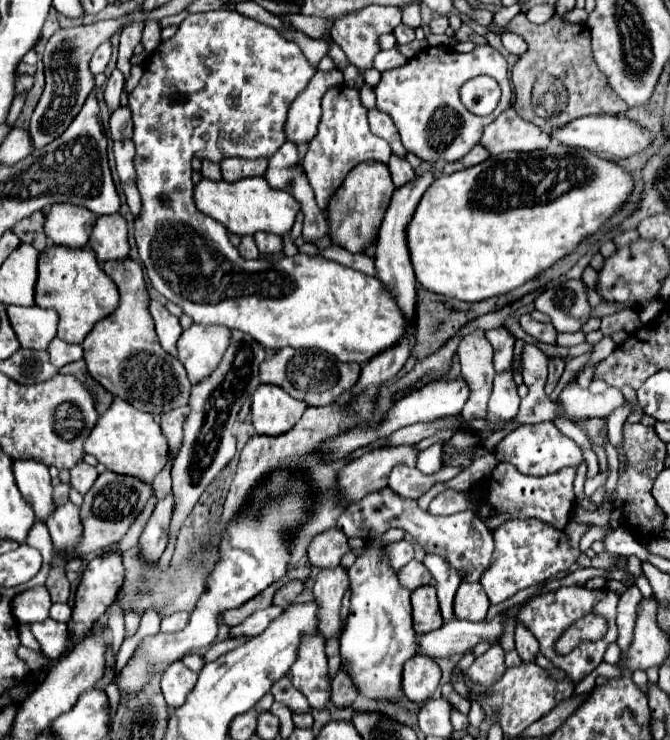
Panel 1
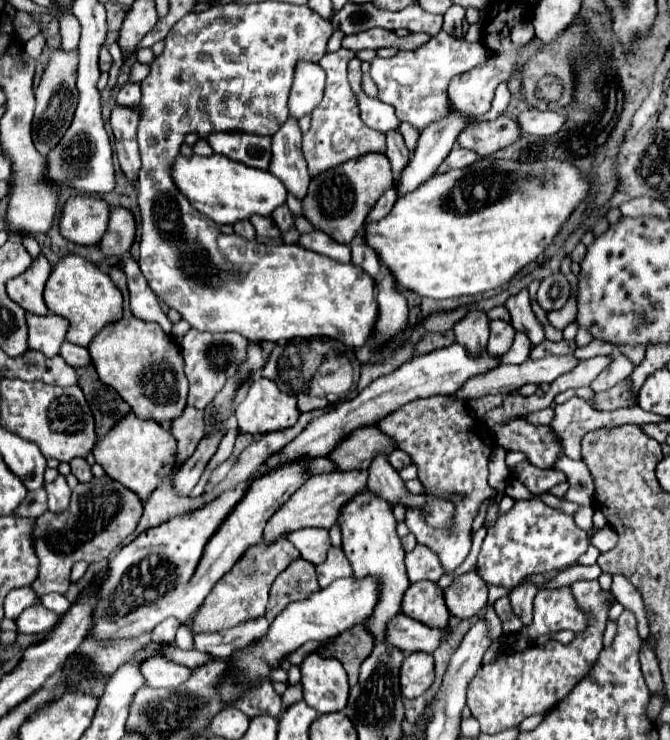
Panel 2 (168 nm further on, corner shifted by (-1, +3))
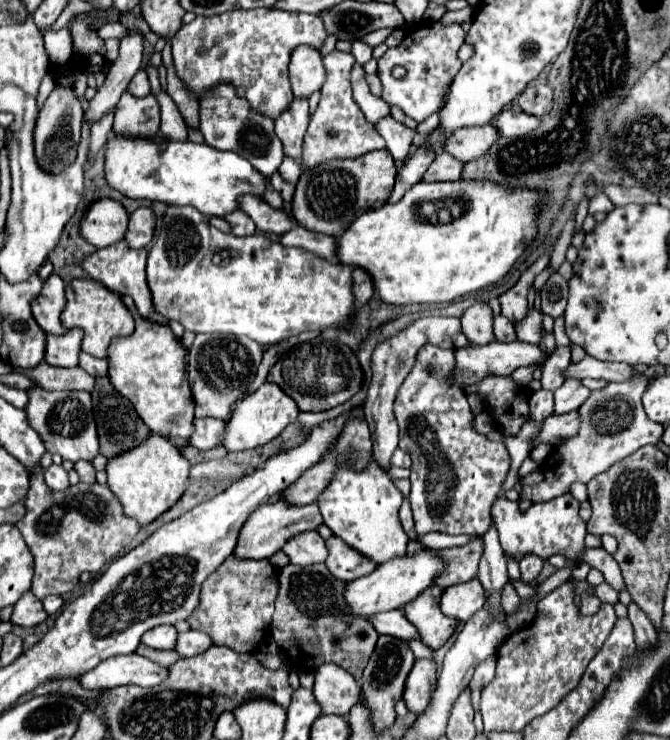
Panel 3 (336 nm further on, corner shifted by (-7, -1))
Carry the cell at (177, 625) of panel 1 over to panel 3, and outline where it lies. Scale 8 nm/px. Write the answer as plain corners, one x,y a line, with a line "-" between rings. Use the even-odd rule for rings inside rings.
163,624
163,626
155,626
147,630
141,638
141,644
155,650
171,650
175,646
175,638
177,638
175,628
169,624

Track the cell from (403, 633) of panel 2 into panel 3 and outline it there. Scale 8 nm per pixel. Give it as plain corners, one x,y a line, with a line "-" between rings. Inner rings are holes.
403,608
389,610
389,612
381,612
381,614
373,614
373,616
369,616
369,622
373,624
373,628
379,634
387,634
387,636
403,638
403,640
419,638
417,628
405,618

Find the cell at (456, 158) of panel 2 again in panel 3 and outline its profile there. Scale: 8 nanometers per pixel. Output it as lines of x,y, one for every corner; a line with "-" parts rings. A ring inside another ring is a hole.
441,152
435,162
425,172
425,182
453,182
459,180
459,174
463,170
463,164
457,158
451,158
451,154

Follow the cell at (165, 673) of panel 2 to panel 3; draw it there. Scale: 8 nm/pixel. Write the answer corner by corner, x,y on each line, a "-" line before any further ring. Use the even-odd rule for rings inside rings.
127,654
127,656
107,658
95,670
81,674
79,684
85,690
101,690
101,688
107,690
107,688
117,688
123,684
151,688
163,682
163,678
167,678
165,666
155,666
151,660
143,656

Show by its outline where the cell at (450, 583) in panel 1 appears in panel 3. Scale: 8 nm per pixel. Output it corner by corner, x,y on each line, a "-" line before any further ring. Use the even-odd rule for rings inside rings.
423,346
417,352
415,364
401,384
395,398
395,418
399,424
399,448
407,450
413,458
411,466
411,506
415,518
415,530
419,534
445,532
445,534
479,534
491,526
491,502
501,492
501,486
509,474
511,458
503,442
489,442
483,434
471,428
473,414
469,410
465,392
451,382
455,370
455,350
439,346

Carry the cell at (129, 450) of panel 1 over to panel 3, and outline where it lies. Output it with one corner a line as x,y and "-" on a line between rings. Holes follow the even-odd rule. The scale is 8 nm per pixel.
151,434
143,446
121,454
107,462
107,484
111,492
117,496
123,514
137,520
139,526
151,524
157,516
165,514
185,492
189,482
189,462
181,456
181,452
163,436

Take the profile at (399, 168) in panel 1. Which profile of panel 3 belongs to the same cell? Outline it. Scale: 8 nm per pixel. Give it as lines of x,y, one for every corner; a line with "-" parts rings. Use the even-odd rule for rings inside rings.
391,114
385,116
385,118
381,118
379,122
375,122
375,130
381,134
381,138
385,138
387,150
391,152
391,156
397,162
403,162
403,158
407,156
407,152
411,148
415,130
407,128
401,122
397,122

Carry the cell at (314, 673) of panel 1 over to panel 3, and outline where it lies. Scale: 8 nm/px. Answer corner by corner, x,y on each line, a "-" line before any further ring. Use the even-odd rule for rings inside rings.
323,664
315,672
313,694
323,714
347,716
351,706
359,700
361,688
355,678
337,664

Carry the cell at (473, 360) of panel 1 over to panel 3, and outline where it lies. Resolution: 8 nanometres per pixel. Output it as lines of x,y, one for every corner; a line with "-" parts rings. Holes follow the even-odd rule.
475,302
473,306
469,306
461,316
461,324
463,324
463,334
467,336
467,340
471,344
481,346
481,344
495,340
493,312
491,312
489,304
485,304
485,302

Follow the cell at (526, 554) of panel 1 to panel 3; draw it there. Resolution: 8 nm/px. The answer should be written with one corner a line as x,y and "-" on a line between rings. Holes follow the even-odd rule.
563,494
559,498
553,498
551,502
533,504
527,512
521,512
517,502
511,502
505,496
501,496
491,506
491,518
499,532
501,548
505,550
505,554
515,556
517,560
523,558
523,554
527,552
535,552
543,560
547,560
553,554
561,554
565,558
577,558
585,548
583,540
587,528
579,516
579,502
571,494

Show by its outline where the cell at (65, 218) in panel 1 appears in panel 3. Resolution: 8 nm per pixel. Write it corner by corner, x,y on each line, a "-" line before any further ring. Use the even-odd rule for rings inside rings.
101,198
93,202
87,210
87,214
81,220
81,234
87,236
87,240
99,248
99,246
111,246
125,238
129,224
127,210
111,200

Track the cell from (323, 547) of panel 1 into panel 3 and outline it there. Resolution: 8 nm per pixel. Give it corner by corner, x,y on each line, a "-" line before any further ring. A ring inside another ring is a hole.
315,530
295,534
293,538
289,538
283,544
281,550
289,556
291,564
297,564
297,566
309,566
315,562
325,562
325,558
327,558
325,540

